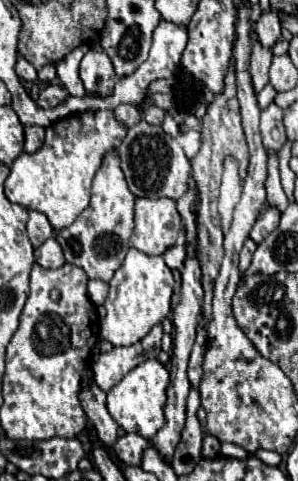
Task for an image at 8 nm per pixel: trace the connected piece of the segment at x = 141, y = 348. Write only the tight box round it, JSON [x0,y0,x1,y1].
[94,323,162,393]

